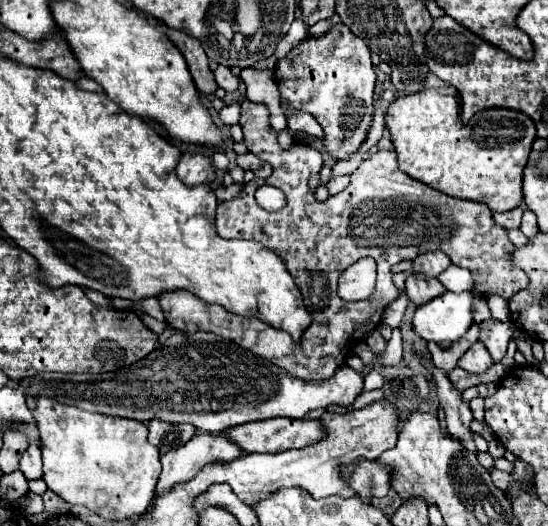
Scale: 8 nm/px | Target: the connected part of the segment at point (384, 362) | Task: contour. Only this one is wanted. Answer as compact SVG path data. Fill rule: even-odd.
M399 328L393 330L393 338L387 342L387 348L383 354L373 354L367 345L356 345L354 353L360 354L365 364L375 366L397 366L403 360L403 339Z

